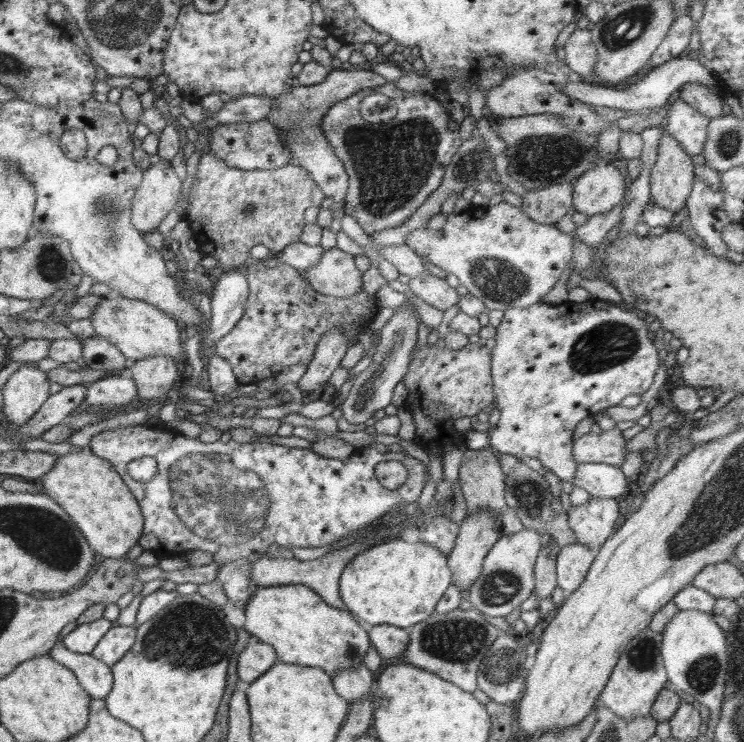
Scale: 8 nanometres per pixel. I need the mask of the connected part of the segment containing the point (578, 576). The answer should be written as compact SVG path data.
M578 542L560 549L556 560L556 575L558 586L566 598L580 588L595 559L596 553Z

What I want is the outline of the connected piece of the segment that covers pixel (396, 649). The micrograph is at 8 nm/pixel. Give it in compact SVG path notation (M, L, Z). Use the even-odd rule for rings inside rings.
M378 624L368 627L369 639L385 663L399 662L401 654L409 643L408 632L404 628Z

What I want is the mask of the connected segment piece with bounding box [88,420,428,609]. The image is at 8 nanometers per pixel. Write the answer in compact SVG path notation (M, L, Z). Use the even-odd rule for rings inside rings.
M155 420L99 432L92 436L88 446L96 456L107 460L114 467L136 497L144 517L142 536L137 544L144 551L153 551L161 559L170 556L174 558L196 550L212 553L213 563L217 567L223 564L223 569L217 575L218 582L229 602L241 609L258 590L258 585L252 581L252 566L260 562L262 556L266 556L270 544L291 550L293 547L323 547L345 539L360 528L383 518L385 514L405 504L415 503L428 474L428 469L421 461L403 452L380 453L378 449L367 446L354 450L343 462L340 459L322 457L309 448L289 448L263 441L240 444L230 439L229 442L204 443L199 438L186 437L180 431ZM143 456L156 459L156 474L147 481L134 480L128 474L127 464ZM380 462L402 463L409 472L406 482L396 490L384 488L375 477L375 468Z

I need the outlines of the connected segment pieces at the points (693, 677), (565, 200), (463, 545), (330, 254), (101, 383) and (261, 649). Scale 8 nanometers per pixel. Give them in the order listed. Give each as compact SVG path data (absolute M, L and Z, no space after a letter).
M698 610L678 612L662 632L661 655L667 680L674 691L690 694L694 701L709 708L711 717L721 711L728 676L728 651L725 632L710 614Z
M575 180L571 182L560 182L551 187L543 188L542 190L526 191L522 196L523 211L532 221L539 224L557 225L560 218L566 214L571 214L575 210L573 205L573 186Z
M490 511L471 512L459 523L458 536L455 540L456 548L447 555L447 562L450 571L452 571L453 585L460 592L470 590L472 584L476 582L476 578L480 578L482 566L484 566L484 558L494 548L494 544L497 543L499 537L500 531L497 526L497 520Z
M338 247L324 250L316 266L300 270L300 276L305 277L312 288L336 298L356 296L364 290L362 274L355 265L355 257Z
M128 374L105 376L87 386L84 405L93 409L115 409L136 400L137 386Z
M260 641L255 644L248 643L238 656L238 678L246 683L252 683L278 660L276 650L270 644Z

